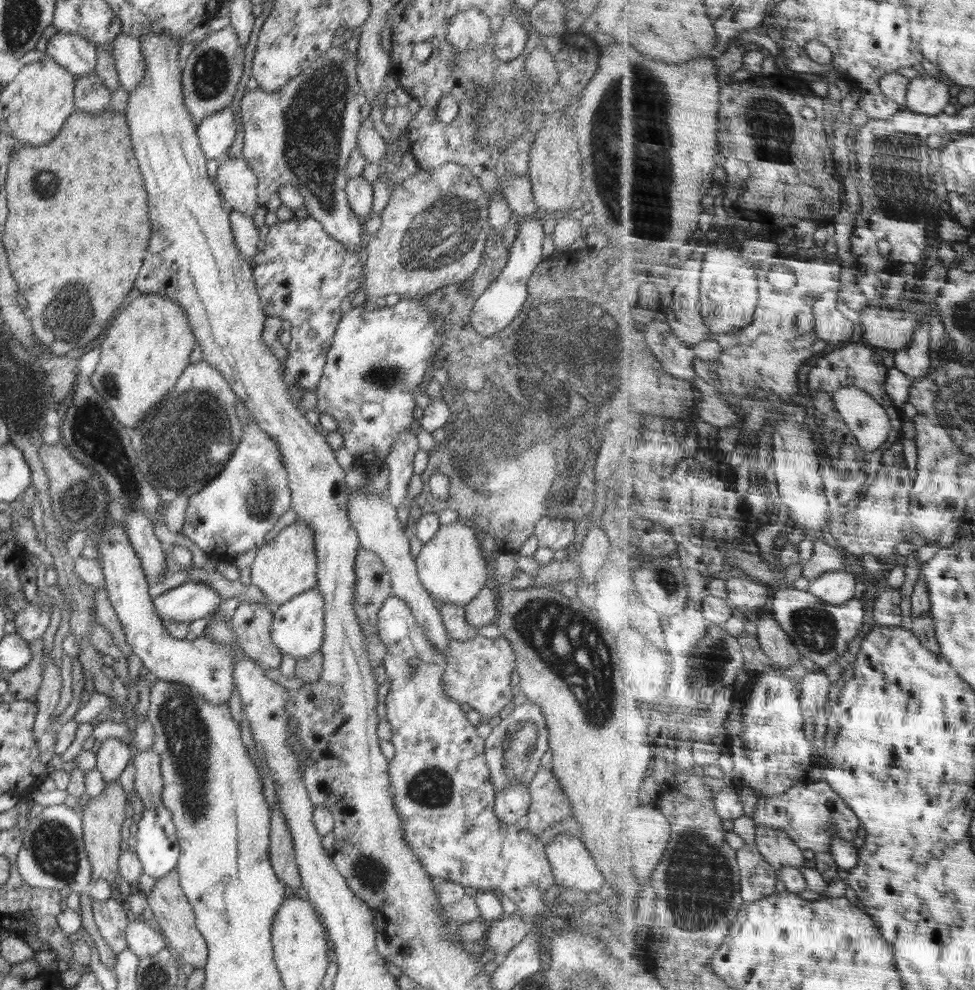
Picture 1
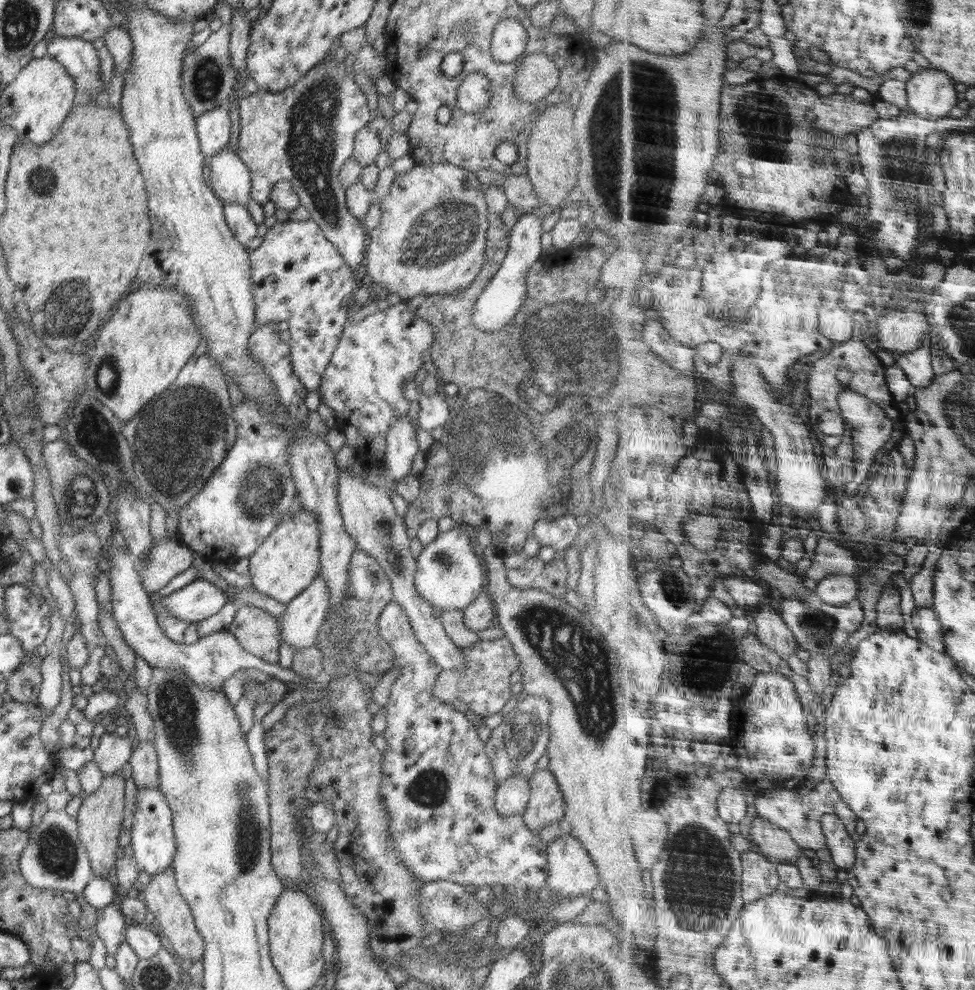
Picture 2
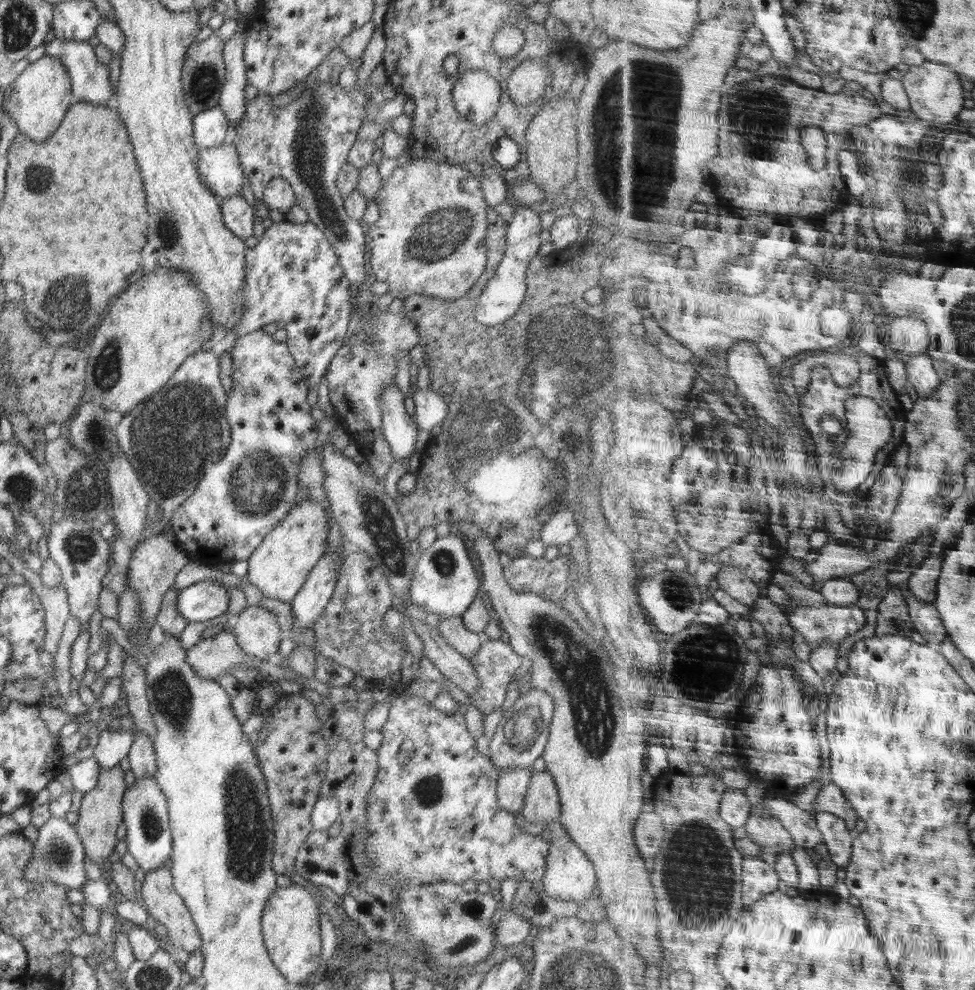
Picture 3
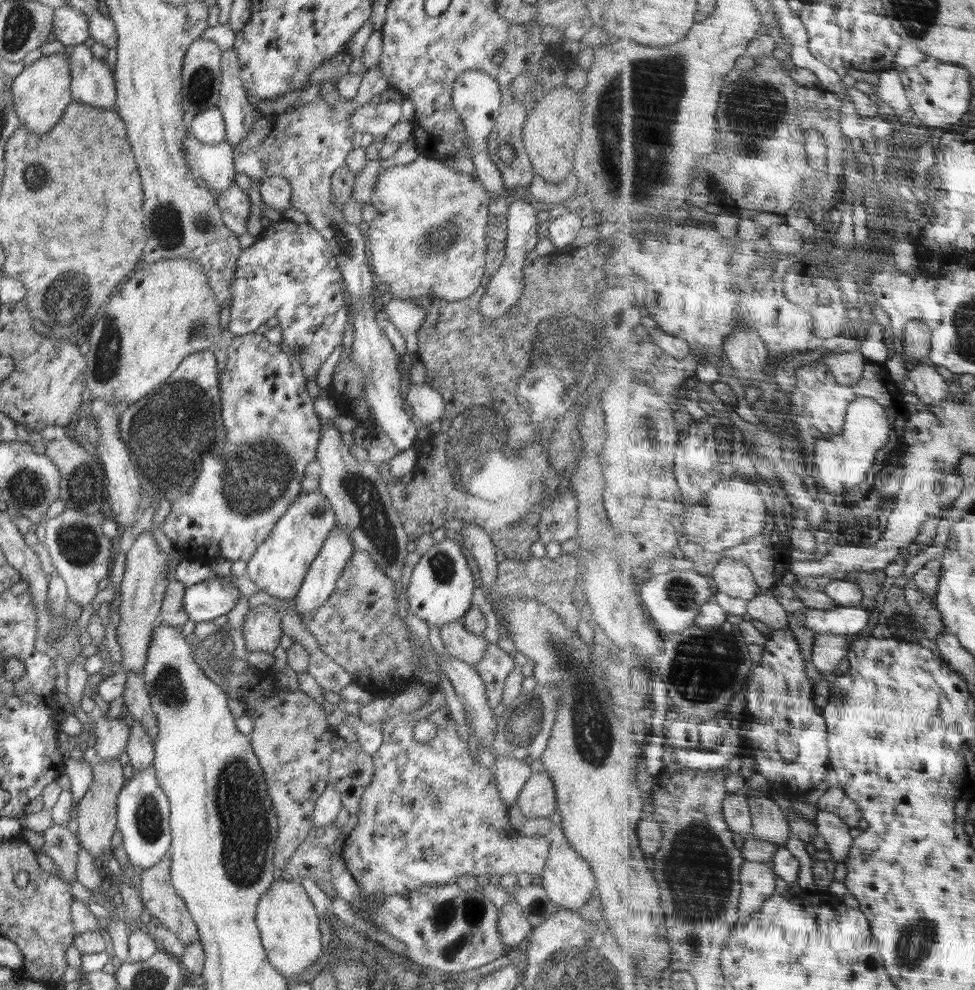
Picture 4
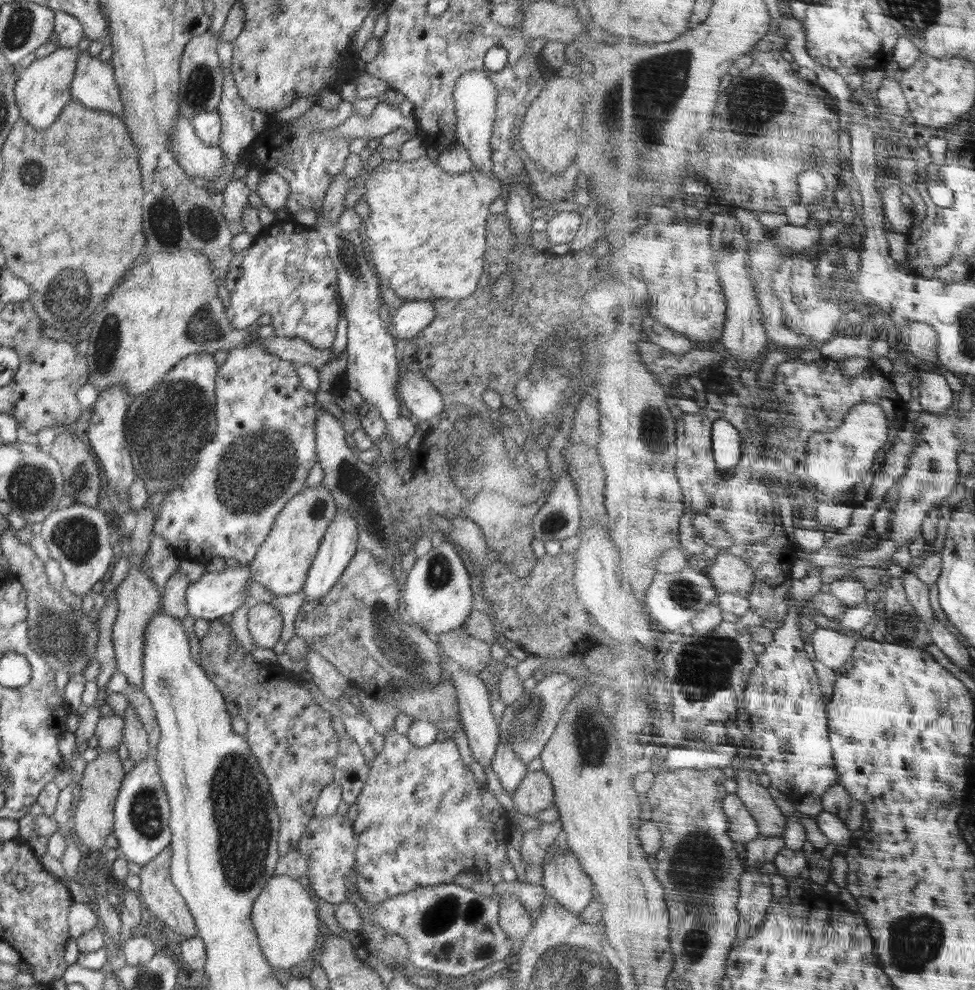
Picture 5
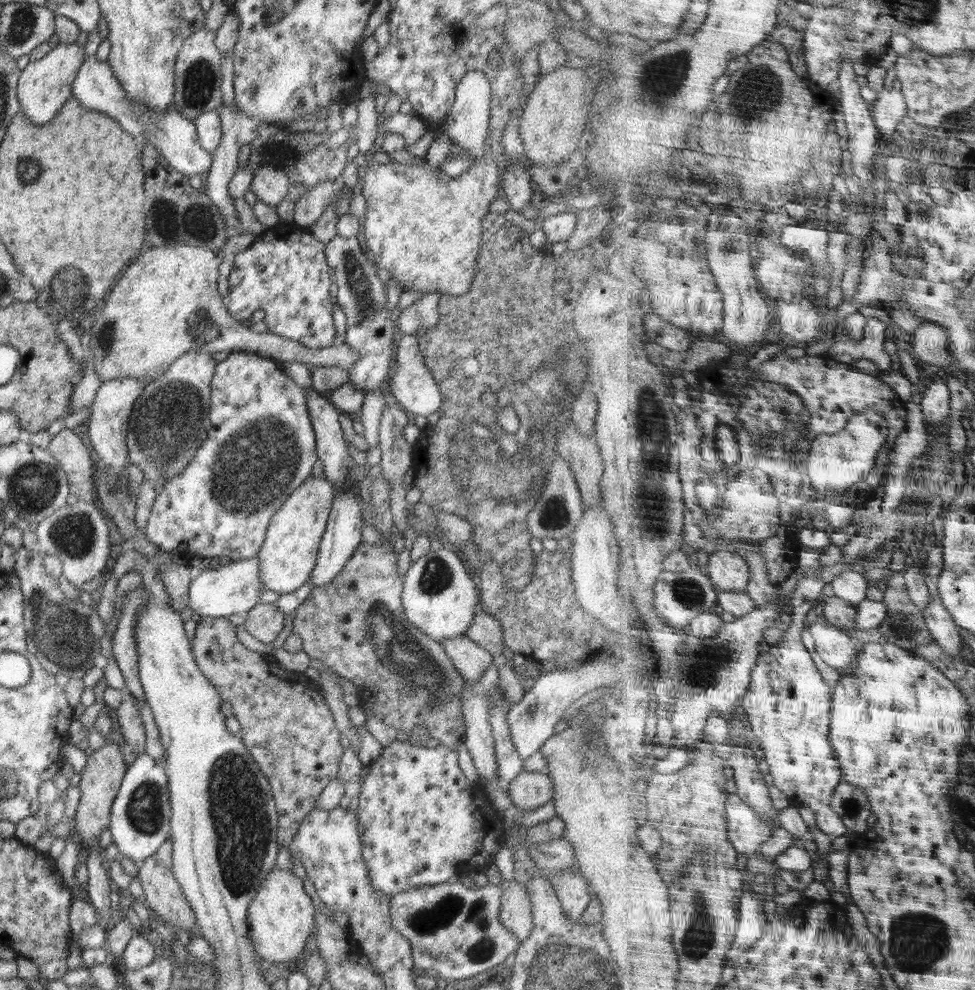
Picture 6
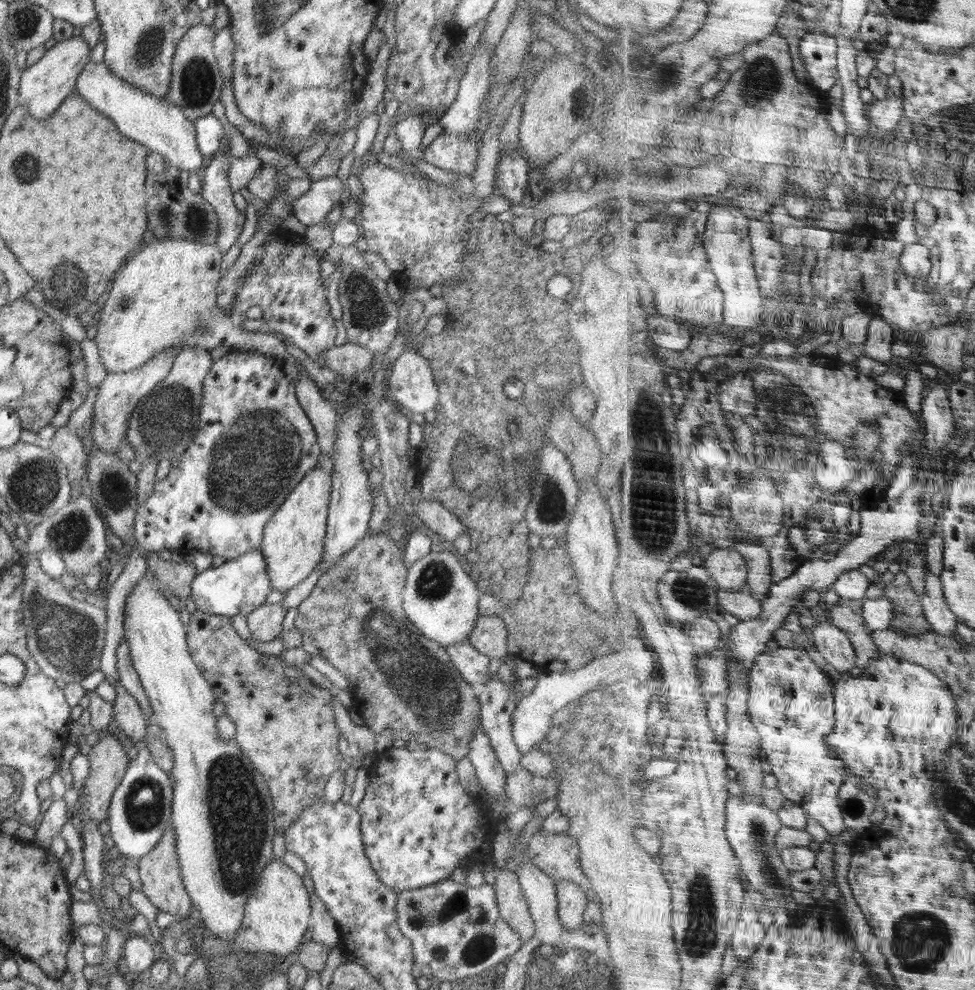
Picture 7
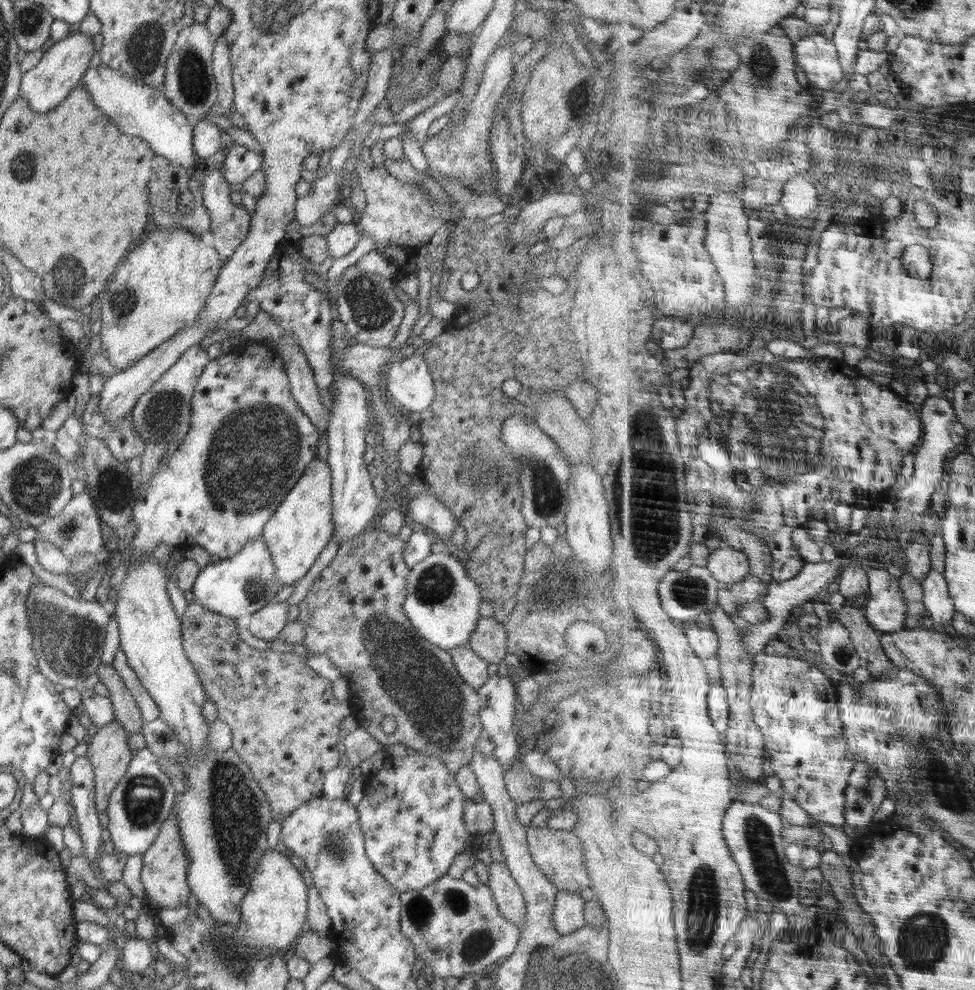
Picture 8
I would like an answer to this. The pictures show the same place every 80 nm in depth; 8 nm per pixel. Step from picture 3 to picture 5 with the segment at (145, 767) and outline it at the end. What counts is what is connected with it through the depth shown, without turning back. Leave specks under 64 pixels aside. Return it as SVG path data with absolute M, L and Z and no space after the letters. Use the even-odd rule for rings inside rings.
M130 704L121 713L121 716L124 723L123 742L129 750L129 757L135 761L135 764L138 764L149 756L150 745L148 744L147 732Z

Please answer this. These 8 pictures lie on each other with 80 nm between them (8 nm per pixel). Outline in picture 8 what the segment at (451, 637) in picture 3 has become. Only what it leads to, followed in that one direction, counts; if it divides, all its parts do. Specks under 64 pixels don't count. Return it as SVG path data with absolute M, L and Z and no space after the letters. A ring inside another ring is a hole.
M457 646L448 650L462 680L479 689L488 679L489 662L480 658L469 646Z

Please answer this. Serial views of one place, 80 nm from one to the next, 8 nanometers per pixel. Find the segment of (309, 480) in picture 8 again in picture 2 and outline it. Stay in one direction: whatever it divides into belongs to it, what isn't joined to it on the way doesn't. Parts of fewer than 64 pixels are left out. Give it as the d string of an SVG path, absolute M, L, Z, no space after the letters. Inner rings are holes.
M300 510L281 520L264 542L249 556L248 575L253 587L270 598L288 604L304 590L320 570L320 529L316 515Z

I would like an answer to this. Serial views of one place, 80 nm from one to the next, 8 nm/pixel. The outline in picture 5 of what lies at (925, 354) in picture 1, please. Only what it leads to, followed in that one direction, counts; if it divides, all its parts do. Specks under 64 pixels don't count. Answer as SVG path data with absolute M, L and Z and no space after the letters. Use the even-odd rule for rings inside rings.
M941 368L933 372L917 371L922 380L920 398L923 410L932 414L944 414L953 410L955 390Z

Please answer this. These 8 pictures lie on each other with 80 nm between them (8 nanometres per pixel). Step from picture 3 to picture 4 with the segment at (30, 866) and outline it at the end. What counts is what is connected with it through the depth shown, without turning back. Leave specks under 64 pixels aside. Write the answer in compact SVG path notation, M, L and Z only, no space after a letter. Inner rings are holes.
M56 823L44 833L44 845L41 852L50 856L56 864L61 879L69 884L76 879L76 860L79 852L79 840L68 830Z

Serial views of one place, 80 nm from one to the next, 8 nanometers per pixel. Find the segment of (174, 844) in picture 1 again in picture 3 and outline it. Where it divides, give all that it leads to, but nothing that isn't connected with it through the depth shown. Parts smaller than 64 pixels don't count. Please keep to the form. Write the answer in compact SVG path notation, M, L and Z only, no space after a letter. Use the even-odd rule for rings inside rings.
M138 778L126 789L122 802L122 815L126 825L128 853L144 871L157 869L164 861L170 860L173 852L172 830L169 824L169 810L166 796L153 778Z

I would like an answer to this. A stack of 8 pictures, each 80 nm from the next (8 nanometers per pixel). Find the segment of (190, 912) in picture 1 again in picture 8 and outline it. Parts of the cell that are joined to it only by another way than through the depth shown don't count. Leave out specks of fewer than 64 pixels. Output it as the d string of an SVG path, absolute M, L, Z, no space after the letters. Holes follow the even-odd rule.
M176 807L163 823L155 842L152 842L149 850L142 854L141 879L147 892L147 898L166 911L186 907L191 890L187 881L188 855L187 852L184 852L184 844L182 844L178 826L176 826Z

